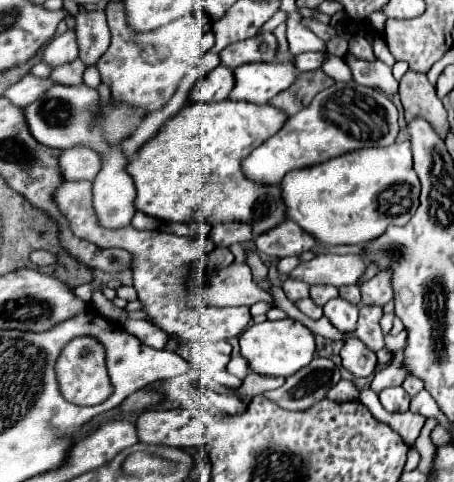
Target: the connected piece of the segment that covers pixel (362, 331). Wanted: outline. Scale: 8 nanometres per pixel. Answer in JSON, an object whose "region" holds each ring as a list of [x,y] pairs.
{"region":[[[363,305],[359,309],[359,321],[357,321],[355,337],[359,337],[373,351],[383,349],[383,331],[379,325],[381,315],[383,315],[381,305]]]}

